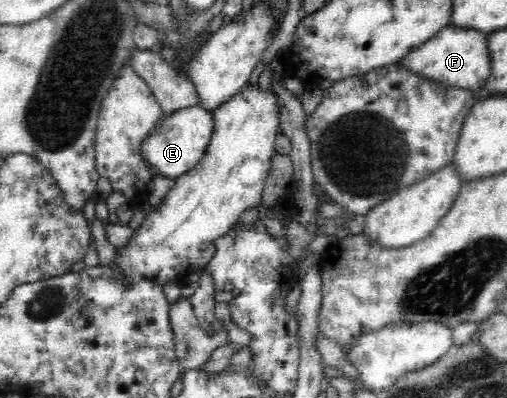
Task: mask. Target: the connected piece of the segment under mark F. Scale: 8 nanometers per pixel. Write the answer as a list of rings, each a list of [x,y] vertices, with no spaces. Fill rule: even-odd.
[[[453,24],[445,25],[421,46],[409,51],[401,60],[402,66],[428,78],[454,88],[479,91],[490,78],[490,53],[486,46],[487,34]]]

